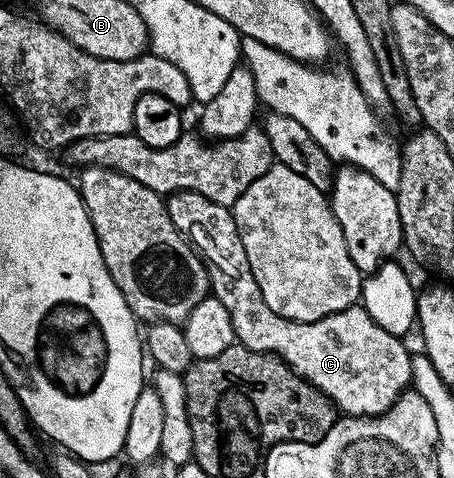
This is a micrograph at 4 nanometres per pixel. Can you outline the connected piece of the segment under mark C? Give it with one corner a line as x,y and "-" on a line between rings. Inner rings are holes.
180,190
166,198
166,207
172,216
172,224
181,234
186,235
191,246
212,267
210,284
213,297
228,308
228,316
232,316
234,337
241,345
259,350
265,354
276,354
298,373
305,382
311,382
320,392
324,392
330,401
343,415
356,418
375,418
392,408
394,401
411,385
410,354
399,335
384,332
368,316
362,305
350,306
339,314
329,314
315,322
293,322
268,308
264,304
264,296
260,296
260,288
256,284
256,276
252,276
252,268
248,268
248,255
244,253
244,244
240,244
240,232
236,228
236,220
231,207
221,206
208,196
200,196
191,190

